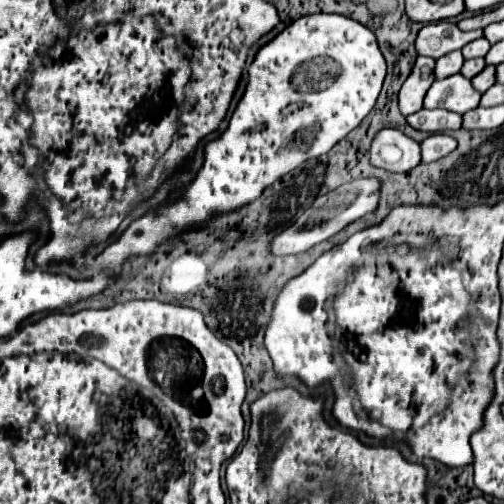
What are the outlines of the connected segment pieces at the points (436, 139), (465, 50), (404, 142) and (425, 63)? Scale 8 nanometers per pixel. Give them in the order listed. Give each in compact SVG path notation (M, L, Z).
M434 133L434 135L426 137L420 143L420 149L422 149L422 163L432 163L432 161L444 157L446 153L454 151L456 149L456 141L450 135Z
M480 37L480 39L476 39L476 41L470 41L466 47L462 47L460 51L462 51L462 55L464 55L464 59L474 59L474 57L484 57L486 53L488 53L488 49L490 49L490 43L484 39L484 37Z
M382 129L372 139L370 165L392 171L406 173L420 163L420 149L414 139L406 137L398 129Z
M418 57L398 93L398 107L404 117L422 109L422 99L432 83L434 83L434 59Z

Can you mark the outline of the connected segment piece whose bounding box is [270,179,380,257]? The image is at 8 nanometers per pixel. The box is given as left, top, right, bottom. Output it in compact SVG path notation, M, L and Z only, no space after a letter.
M356 179L350 181L330 193L326 193L324 197L318 197L318 201L308 207L302 217L296 221L296 225L282 229L280 233L276 233L270 241L270 253L276 257L284 257L284 255L300 255L304 251L308 251L312 245L330 239L332 235L336 235L340 229L344 229L348 223L364 217L366 213L376 209L378 203L378 179Z

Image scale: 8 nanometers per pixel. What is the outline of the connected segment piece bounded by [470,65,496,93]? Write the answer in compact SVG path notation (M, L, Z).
M486 65L486 67L484 67L476 77L472 77L470 81L472 81L472 87L474 87L476 91L484 93L490 85L496 83L496 81L494 81L494 65Z

